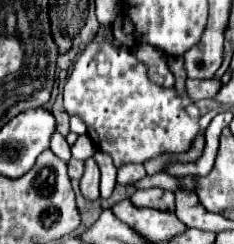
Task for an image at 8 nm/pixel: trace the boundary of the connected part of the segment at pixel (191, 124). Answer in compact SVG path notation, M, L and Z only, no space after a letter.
M108 41L88 43L76 59L72 73L64 85L64 109L68 115L78 115L86 123L88 137L92 139L94 147L102 153L108 153L116 169L126 163L146 163L164 153L186 153L200 131L198 119L190 117L184 111L184 101L182 97L178 97L178 91L174 87L160 87L158 83L148 79L146 65L136 59L136 55L128 47L116 47Z

